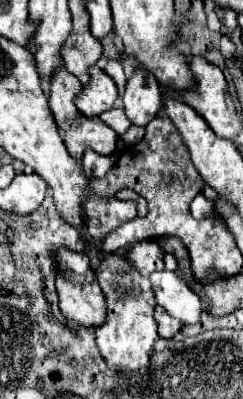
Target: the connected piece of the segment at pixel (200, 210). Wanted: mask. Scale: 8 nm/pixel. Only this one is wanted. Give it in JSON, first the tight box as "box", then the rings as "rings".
{"box":[190,193,214,220],"rings":[[[200,193],[193,199],[190,205],[190,212],[196,220],[208,218],[214,213],[214,202]]]}

